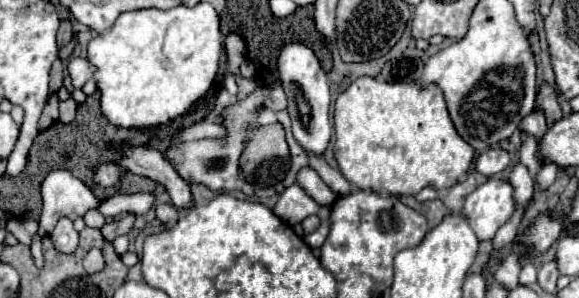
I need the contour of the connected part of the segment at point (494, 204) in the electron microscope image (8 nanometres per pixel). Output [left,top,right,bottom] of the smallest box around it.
[463,180,513,240]

